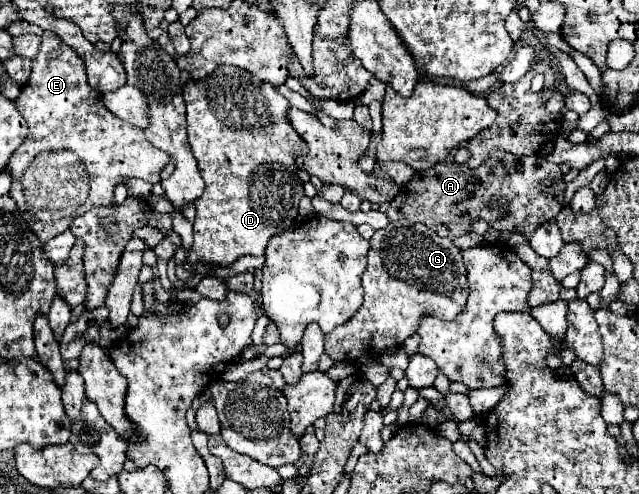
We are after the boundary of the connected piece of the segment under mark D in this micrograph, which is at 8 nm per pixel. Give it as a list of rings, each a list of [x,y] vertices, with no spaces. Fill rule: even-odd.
[[[234,66],[216,68],[202,80],[188,80],[182,94],[186,100],[188,140],[206,184],[202,198],[194,200],[194,242],[186,258],[188,270],[192,270],[198,262],[230,266],[244,254],[262,256],[268,240],[292,224],[298,214],[298,202],[304,194],[304,182],[296,174],[294,156],[302,156],[302,152],[306,152],[306,142],[294,132],[294,128],[290,128],[290,124],[286,124],[286,108],[290,108],[290,104],[274,90],[272,84],[266,84],[256,76],[250,76],[250,72],[242,72],[242,68]],[[232,118],[252,122],[244,122],[246,128],[234,128]]]

